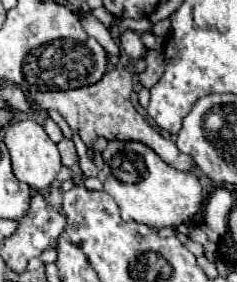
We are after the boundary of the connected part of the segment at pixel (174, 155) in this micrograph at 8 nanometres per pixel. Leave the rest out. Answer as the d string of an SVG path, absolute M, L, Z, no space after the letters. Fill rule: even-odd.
M118 67L108 71L100 83L82 87L82 89L72 89L72 91L46 91L46 93L32 93L32 101L46 111L58 111L66 123L80 135L80 139L86 143L88 157L94 161L94 143L98 137L106 139L118 139L118 141L140 141L148 145L152 151L160 155L162 161L166 161L170 167L180 169L180 171L192 171L194 161L186 157L184 153L178 151L176 143L172 139L166 139L160 131L156 131L148 121L134 109L130 103L130 93L132 93L132 83L134 83L134 73L128 71L126 67Z

